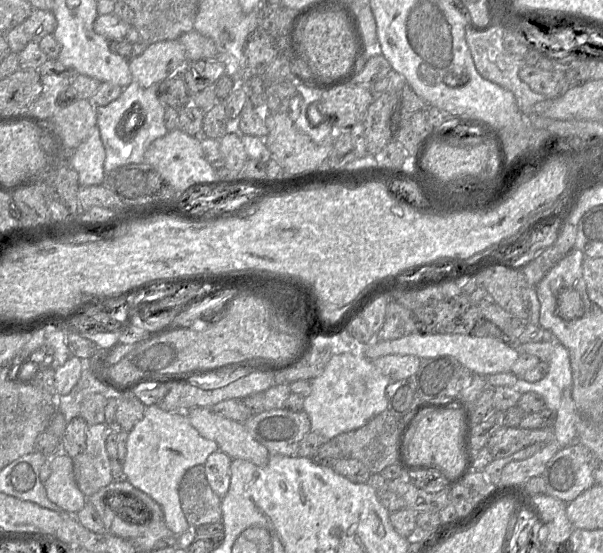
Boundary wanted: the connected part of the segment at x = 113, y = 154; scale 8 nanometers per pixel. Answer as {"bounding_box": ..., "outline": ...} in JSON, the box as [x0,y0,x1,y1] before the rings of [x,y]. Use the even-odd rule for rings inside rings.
{"bounding_box":[96,80,168,173],"outline":[[[134,80],[117,99],[96,107],[97,126],[106,153],[105,173],[126,164],[144,162],[149,145],[168,132],[164,122],[165,107],[158,97],[158,85],[144,88]]]}

